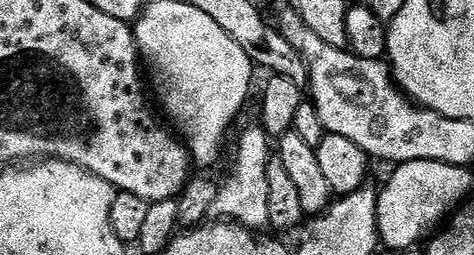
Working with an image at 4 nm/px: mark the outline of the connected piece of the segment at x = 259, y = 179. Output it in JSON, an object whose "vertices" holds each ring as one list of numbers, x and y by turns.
{"vertices":[[263,128,248,129,236,145,236,162,232,165,232,174,228,182,220,185,218,199,214,199,211,216,228,223,239,223,245,229,264,231,269,228,270,207,266,204,266,167,273,158,274,145]]}

